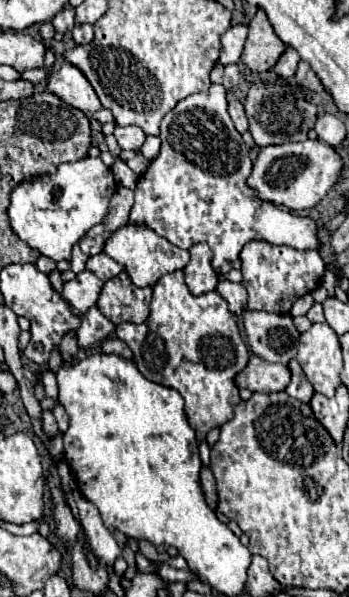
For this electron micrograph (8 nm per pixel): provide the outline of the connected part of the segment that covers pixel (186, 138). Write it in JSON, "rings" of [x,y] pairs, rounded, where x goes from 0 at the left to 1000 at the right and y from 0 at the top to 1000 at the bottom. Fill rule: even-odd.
{"rings":[[[607,141],[596,151],[550,157],[516,168],[458,208],[464,248],[447,268],[436,268],[418,291],[395,298],[390,335],[372,355],[372,372],[418,375],[447,392],[476,399],[510,415],[544,415],[550,409],[590,405],[607,419],[607,449],[625,459],[653,459],[665,439],[688,429],[699,409],[722,402],[756,402],[774,409],[842,412],[854,419],[905,419],[905,375],[888,365],[842,362],[825,352],[808,352],[774,338],[751,338],[728,328],[728,318],[705,312],[705,298],[722,285],[722,268],[711,248],[693,238],[688,221],[670,214],[653,184],[648,184],[648,151],[630,141]]]}

